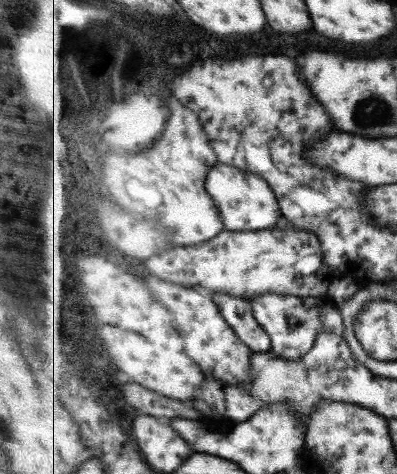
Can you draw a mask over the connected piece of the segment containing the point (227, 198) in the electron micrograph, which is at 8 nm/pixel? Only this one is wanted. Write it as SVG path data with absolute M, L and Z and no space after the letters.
M219 162L207 174L206 188L213 195L219 211L221 211L227 231L271 229L283 216L276 191L270 181L262 175L251 174L251 172L245 172L237 166Z

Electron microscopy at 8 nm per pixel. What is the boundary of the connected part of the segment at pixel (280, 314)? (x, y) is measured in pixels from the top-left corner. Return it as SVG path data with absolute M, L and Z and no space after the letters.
M263 293L245 298L253 308L257 322L272 338L272 350L277 357L295 362L301 360L315 345L321 331L331 331L344 335L345 324L339 307L327 296L301 297L279 293Z

